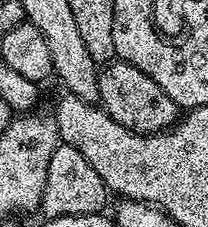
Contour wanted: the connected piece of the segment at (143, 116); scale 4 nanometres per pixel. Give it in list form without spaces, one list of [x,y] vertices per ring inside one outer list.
[[[113,60],[100,70],[100,101],[105,114],[120,130],[133,130],[135,134],[156,134],[168,130],[178,121],[178,107],[146,72],[138,72],[134,64]]]

